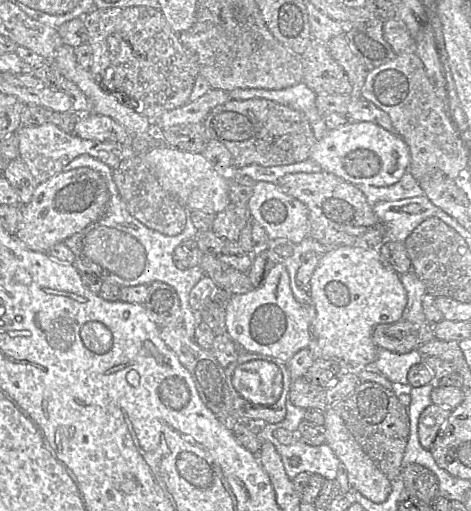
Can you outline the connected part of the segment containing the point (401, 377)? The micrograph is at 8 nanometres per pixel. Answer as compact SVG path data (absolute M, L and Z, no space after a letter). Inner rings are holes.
M378 349L375 359L376 372L361 371L357 374L360 382L375 382L392 391L408 387L409 369L422 363L423 356L418 349L405 354L398 354L386 349Z

